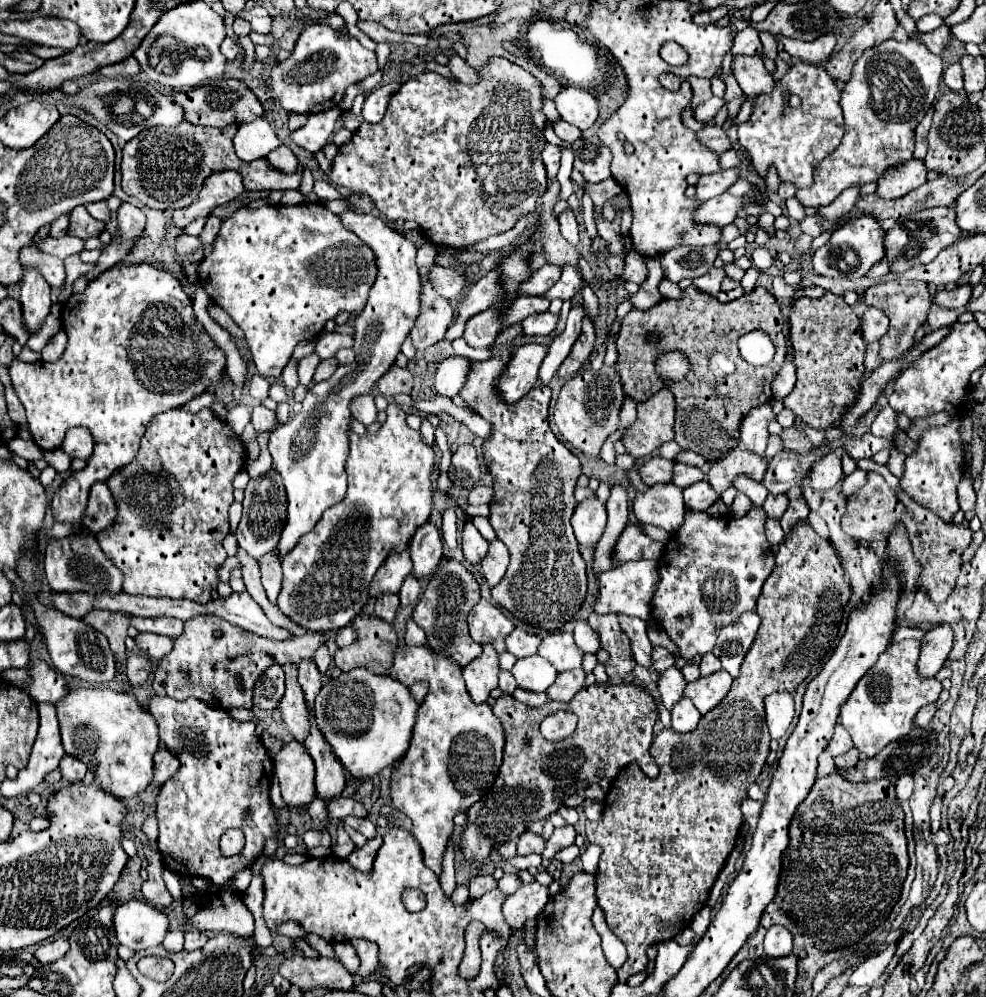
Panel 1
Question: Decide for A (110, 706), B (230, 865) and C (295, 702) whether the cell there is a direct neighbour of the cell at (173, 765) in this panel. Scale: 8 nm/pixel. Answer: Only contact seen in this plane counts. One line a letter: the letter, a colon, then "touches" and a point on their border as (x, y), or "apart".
A: touches (153, 763)
B: touches (176, 757)
C: apart

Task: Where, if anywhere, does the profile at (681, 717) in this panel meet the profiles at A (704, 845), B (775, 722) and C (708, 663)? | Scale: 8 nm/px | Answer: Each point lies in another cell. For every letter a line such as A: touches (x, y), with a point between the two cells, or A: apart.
A: touches (687, 731)
B: apart
C: apart

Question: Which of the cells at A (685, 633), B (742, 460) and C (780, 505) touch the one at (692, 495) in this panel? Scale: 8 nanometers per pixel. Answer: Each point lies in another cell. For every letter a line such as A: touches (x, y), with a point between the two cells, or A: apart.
A: touches (696, 510)
B: touches (712, 487)
C: apart

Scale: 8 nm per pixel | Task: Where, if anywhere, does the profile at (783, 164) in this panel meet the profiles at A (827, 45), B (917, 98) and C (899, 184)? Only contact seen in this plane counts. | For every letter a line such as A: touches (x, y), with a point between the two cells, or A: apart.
A: touches (808, 62)
B: touches (836, 146)
C: apart

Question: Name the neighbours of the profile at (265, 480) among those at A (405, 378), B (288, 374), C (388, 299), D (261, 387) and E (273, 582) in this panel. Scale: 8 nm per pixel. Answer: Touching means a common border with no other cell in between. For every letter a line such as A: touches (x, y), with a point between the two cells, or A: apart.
A: apart
B: apart
C: touches (286, 503)
D: apart
E: touches (264, 554)

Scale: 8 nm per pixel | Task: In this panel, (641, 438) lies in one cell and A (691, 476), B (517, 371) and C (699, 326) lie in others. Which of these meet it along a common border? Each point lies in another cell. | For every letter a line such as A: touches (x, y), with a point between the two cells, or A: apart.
A: apart
B: apart
C: touches (674, 405)

